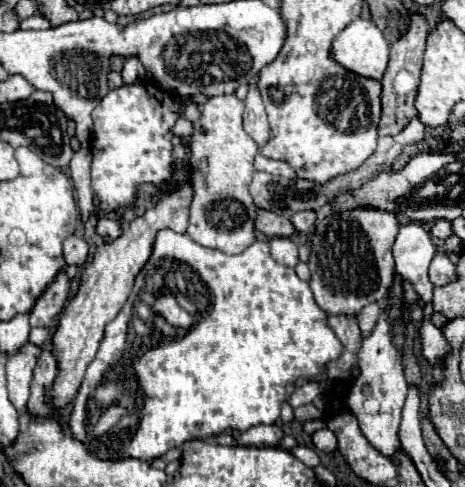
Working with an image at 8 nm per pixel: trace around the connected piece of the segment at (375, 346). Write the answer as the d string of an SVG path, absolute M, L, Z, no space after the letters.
M386 312L380 316L376 322L372 334L362 342L362 348L358 352L358 366L360 366L360 378L354 382L354 386L348 392L346 406L350 412L358 418L362 434L368 438L368 442L388 456L390 460L396 458L400 452L402 444L398 438L398 428L400 428L400 416L402 416L402 406L408 396L408 384L404 380L404 370L400 364L400 354L390 342L390 322Z

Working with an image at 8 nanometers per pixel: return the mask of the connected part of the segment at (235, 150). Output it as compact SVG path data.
M234 94L212 96L198 108L200 118L192 122L194 132L188 138L190 182L194 188L188 236L200 246L224 254L240 254L254 242L256 206L248 186L254 176L254 156L258 154L258 146L242 128L244 102Z

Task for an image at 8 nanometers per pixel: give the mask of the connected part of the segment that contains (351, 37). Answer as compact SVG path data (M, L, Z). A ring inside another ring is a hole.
M354 20L332 42L332 58L346 70L380 80L388 64L388 42L372 20Z

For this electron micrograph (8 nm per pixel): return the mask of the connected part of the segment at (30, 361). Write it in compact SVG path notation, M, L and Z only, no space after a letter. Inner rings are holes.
M26 344L6 364L6 376L10 376L8 378L8 396L18 412L22 412L26 408L26 402L30 396L32 370L36 366L38 356L40 356L40 348L34 344Z

